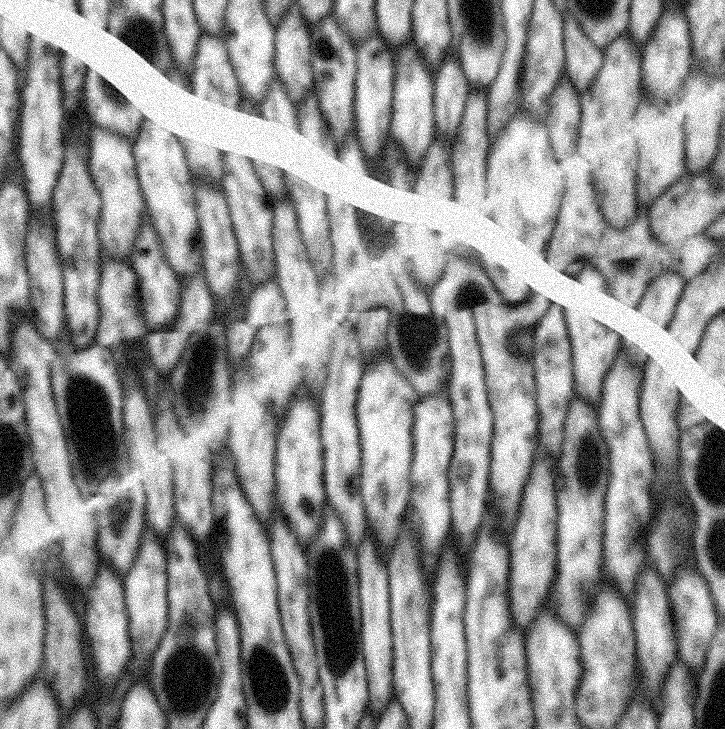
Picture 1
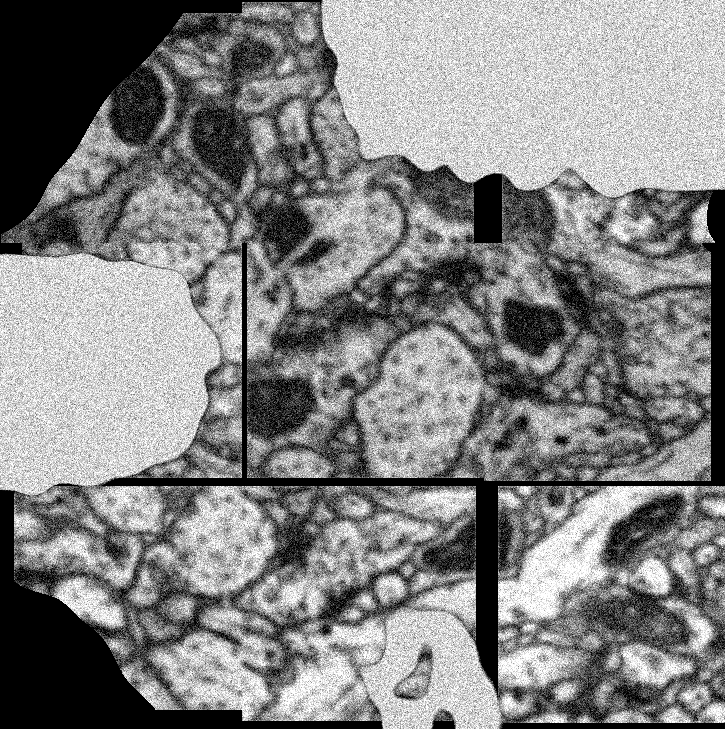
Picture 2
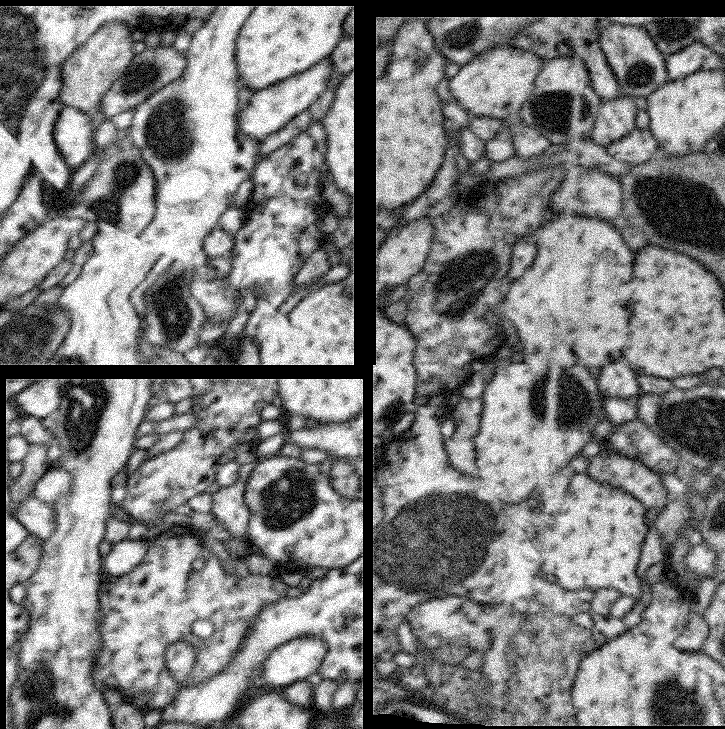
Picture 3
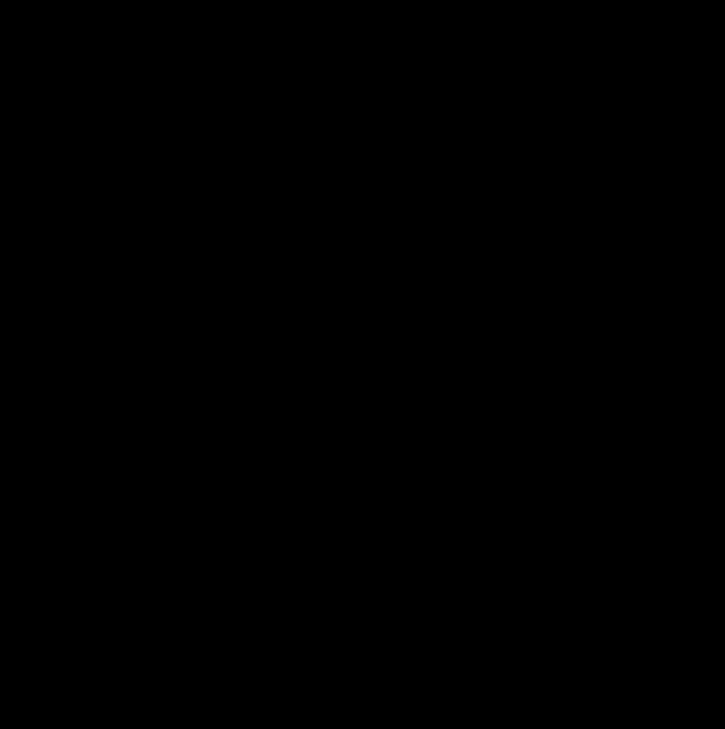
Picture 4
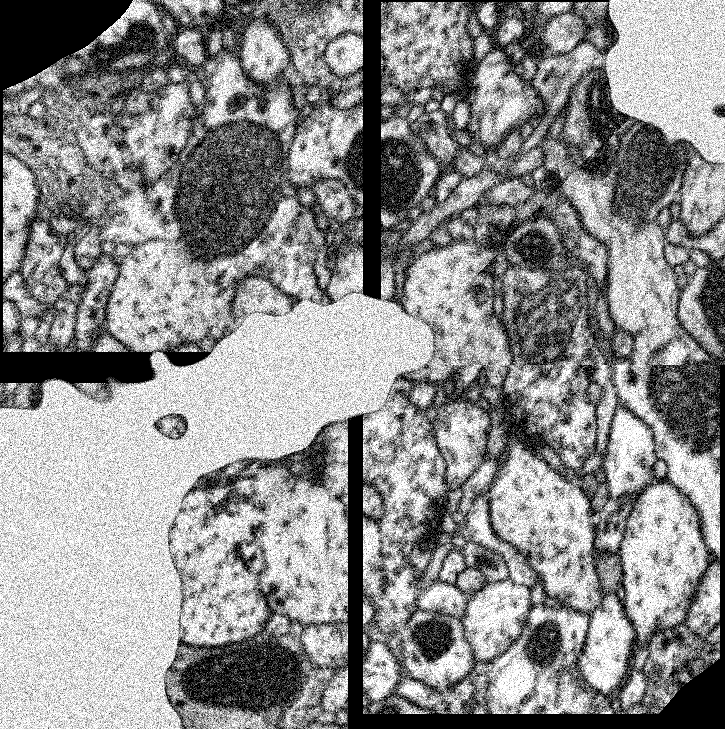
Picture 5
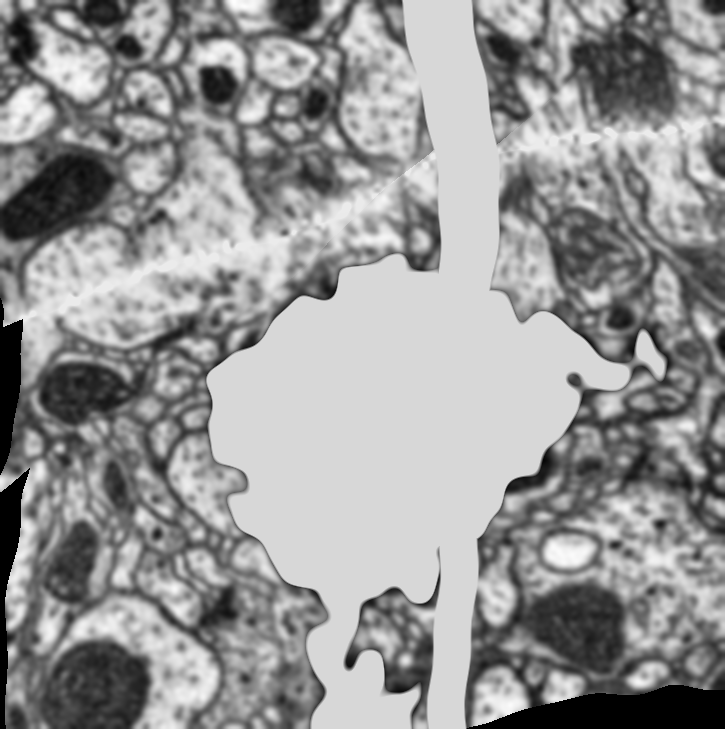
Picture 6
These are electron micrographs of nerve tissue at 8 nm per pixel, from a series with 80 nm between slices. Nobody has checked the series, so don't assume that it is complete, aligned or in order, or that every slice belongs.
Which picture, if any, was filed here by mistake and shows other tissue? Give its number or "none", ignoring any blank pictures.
1

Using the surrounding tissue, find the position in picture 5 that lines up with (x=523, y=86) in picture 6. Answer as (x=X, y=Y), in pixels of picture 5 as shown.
(x=620, y=464)

